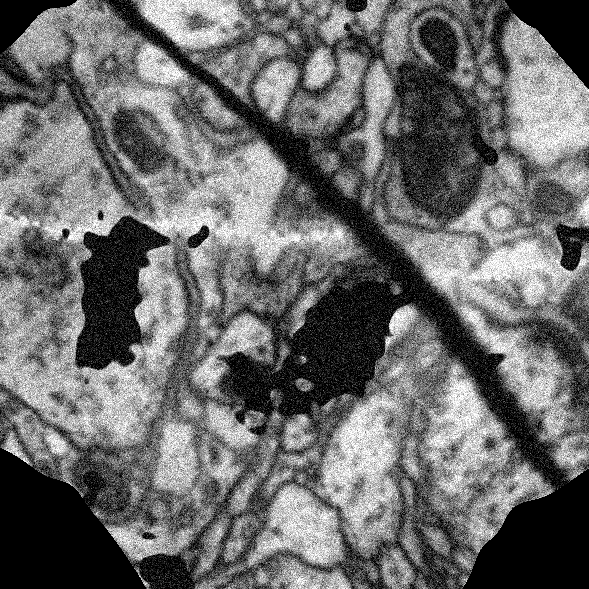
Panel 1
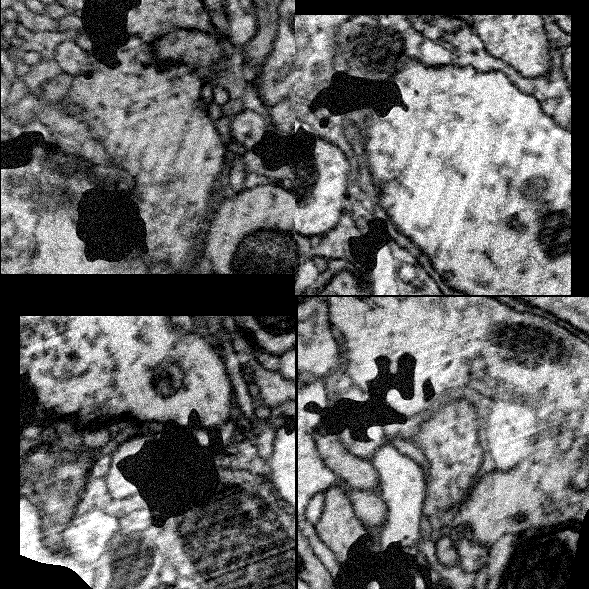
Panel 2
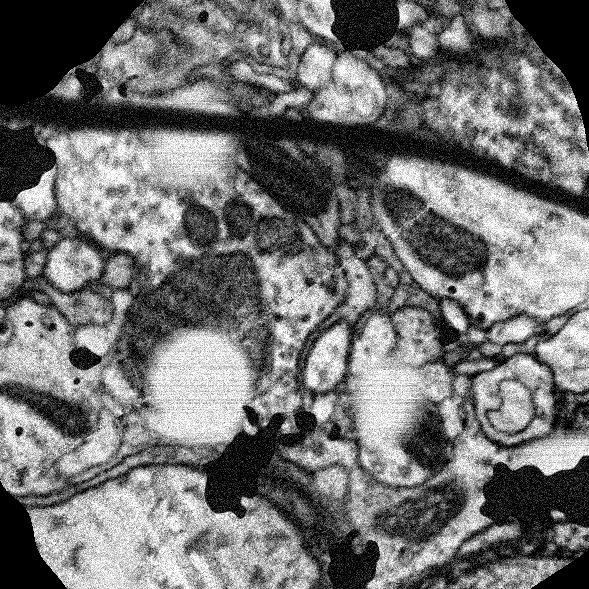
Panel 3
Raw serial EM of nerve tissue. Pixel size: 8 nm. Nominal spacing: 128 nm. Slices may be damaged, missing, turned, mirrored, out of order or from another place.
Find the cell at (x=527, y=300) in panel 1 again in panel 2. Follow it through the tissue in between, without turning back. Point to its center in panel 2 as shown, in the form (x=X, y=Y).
(x=99, y=468)

